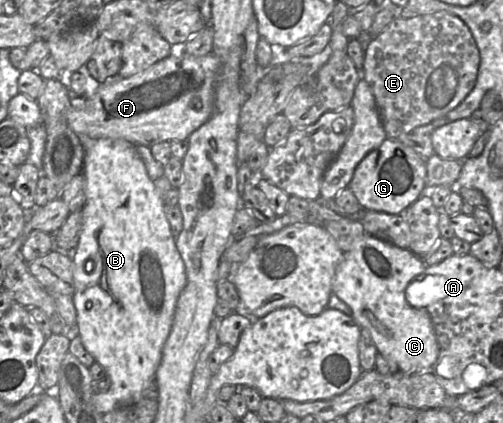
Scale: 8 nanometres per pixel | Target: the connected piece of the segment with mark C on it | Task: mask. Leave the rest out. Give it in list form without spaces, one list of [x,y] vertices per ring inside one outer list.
[[[364,235],[350,251],[344,253],[332,283],[332,292],[351,308],[352,317],[360,327],[370,332],[378,353],[387,360],[393,360],[402,372],[431,369],[439,356],[435,328],[428,310],[411,306],[405,295],[408,285],[426,268],[424,260],[409,249],[399,248],[371,235]]]

